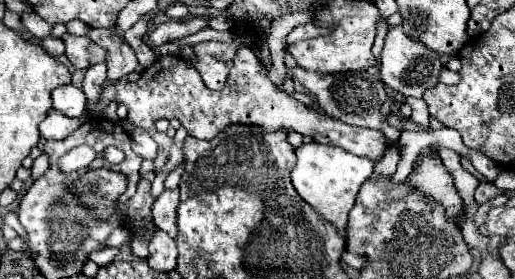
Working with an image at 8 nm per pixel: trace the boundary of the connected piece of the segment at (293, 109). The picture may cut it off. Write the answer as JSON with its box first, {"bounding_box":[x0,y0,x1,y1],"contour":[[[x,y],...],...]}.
{"bounding_box":[98,48,402,162],"contour":[[[250,48],[238,50],[226,88],[222,88],[220,92],[208,90],[202,78],[198,76],[198,70],[190,62],[182,60],[180,56],[162,56],[148,70],[144,70],[138,82],[122,80],[106,86],[106,92],[102,92],[102,104],[98,104],[98,114],[110,100],[126,104],[130,112],[128,120],[132,126],[152,130],[158,118],[168,118],[168,120],[176,118],[182,122],[188,134],[198,140],[212,140],[218,132],[222,132],[230,124],[246,124],[246,126],[260,126],[268,132],[276,132],[276,130],[298,132],[302,136],[310,136],[320,144],[340,146],[372,162],[382,160],[386,150],[392,146],[402,150],[400,142],[390,144],[380,130],[368,130],[368,128],[344,124],[322,112],[306,108],[302,102],[294,100],[294,96],[288,96],[284,90],[272,86],[266,68],[260,64],[260,60],[254,56]]]}

